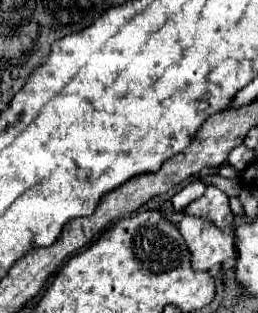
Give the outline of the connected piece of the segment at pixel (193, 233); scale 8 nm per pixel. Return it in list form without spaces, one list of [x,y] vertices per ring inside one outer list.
[[[183,218],[179,232],[189,250],[189,262],[195,272],[207,272],[213,266],[221,270],[233,270],[237,254],[233,246],[233,234],[225,234],[215,226],[199,218]]]

